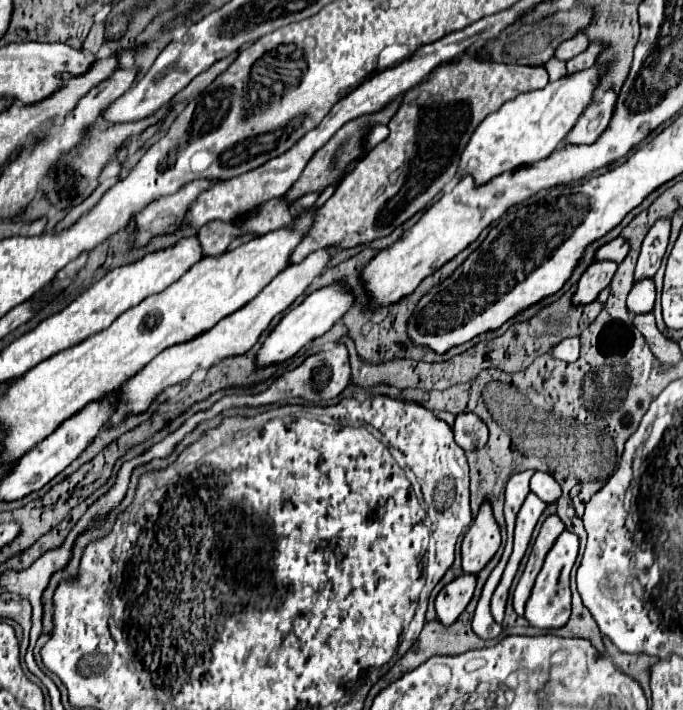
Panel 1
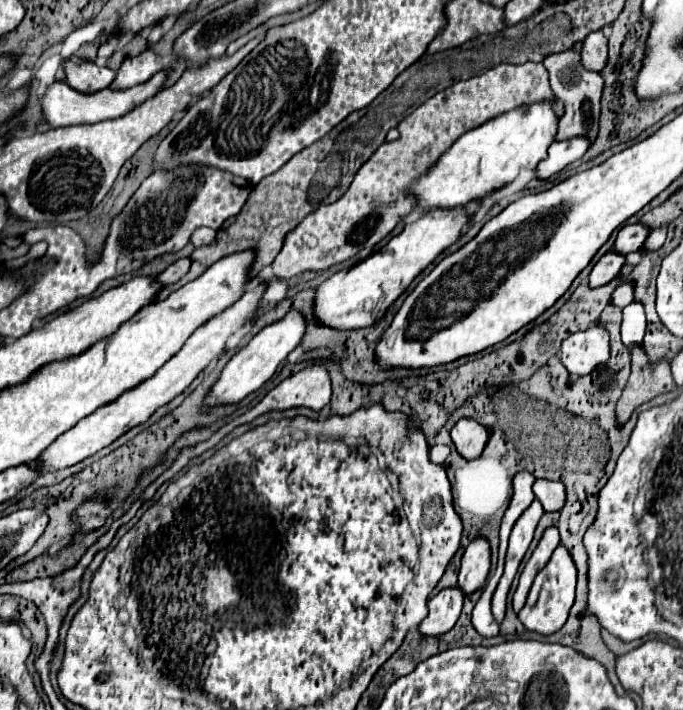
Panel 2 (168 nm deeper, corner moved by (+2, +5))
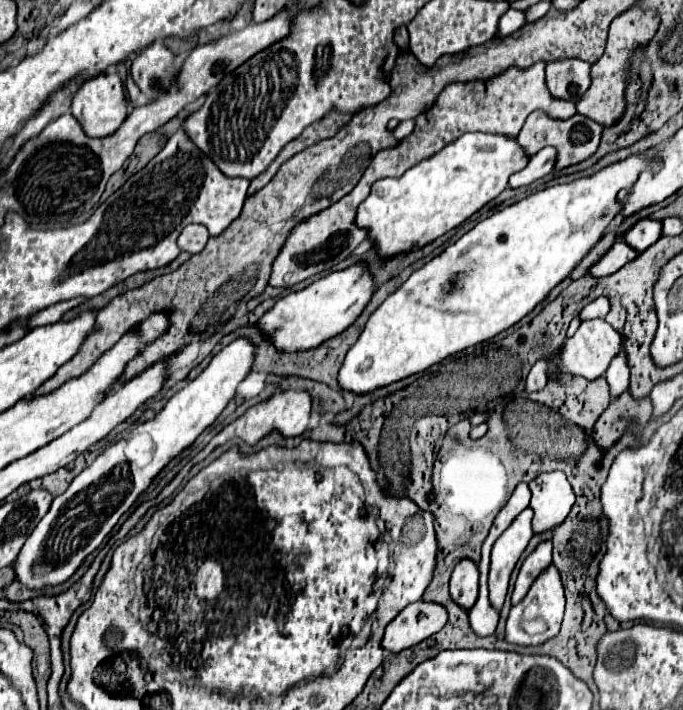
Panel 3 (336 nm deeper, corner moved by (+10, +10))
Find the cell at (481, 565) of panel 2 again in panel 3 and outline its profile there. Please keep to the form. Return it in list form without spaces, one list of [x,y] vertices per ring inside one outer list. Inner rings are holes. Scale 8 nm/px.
[[[460,560],[450,578],[450,594],[462,608],[472,608],[478,596],[478,564],[474,560]]]

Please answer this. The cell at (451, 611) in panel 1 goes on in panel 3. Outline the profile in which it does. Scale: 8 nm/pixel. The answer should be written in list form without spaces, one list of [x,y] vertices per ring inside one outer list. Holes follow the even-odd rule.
[[[418,600],[408,604],[388,626],[384,634],[384,648],[400,652],[416,646],[428,636],[440,632],[448,622],[448,612],[442,604]]]

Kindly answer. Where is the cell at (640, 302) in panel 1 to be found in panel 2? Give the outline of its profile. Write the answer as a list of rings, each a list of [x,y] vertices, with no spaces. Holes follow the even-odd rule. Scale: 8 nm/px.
[[[640,303],[628,305],[622,317],[622,343],[632,349],[634,345],[642,345],[644,331],[646,331],[646,317],[644,317],[644,307]]]

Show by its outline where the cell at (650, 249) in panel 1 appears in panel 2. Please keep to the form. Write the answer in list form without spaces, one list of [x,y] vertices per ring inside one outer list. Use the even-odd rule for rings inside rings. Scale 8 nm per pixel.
[[[620,285],[614,293],[612,293],[612,299],[610,299],[610,305],[616,305],[620,309],[624,309],[626,305],[630,305],[634,299],[634,289],[632,285]]]

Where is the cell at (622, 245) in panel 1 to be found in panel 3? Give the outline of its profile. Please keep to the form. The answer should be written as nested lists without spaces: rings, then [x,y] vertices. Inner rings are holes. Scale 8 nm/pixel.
[[[642,218],[630,230],[624,232],[624,242],[642,252],[650,244],[654,244],[660,236],[662,236],[662,222],[652,218]]]

